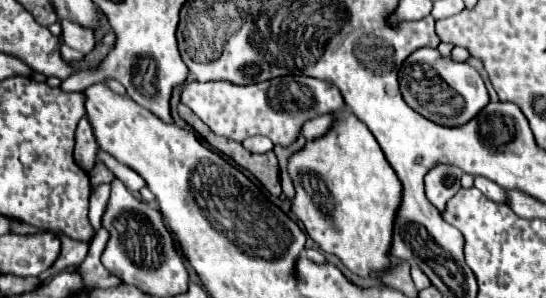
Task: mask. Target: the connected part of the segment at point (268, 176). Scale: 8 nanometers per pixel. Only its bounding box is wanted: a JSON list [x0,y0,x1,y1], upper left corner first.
[177,104,281,196]

